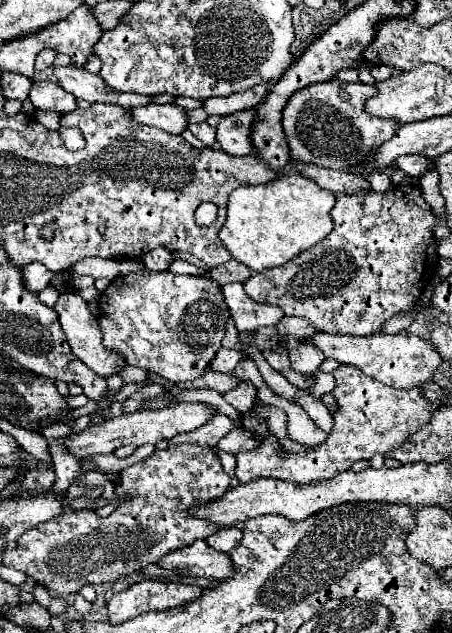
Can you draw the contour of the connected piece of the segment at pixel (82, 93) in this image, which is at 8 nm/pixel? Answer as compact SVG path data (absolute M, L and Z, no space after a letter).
M54 68L54 74L58 76L60 86L74 94L76 98L82 98L86 102L106 102L106 104L118 104L122 108L136 108L136 106L148 106L152 102L152 96L144 94L124 94L124 92L112 92L104 84L104 80L98 74L90 74L84 68Z

